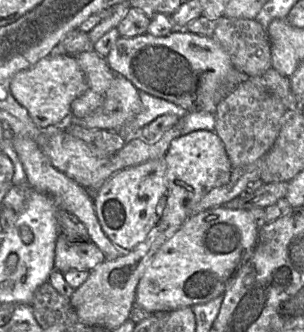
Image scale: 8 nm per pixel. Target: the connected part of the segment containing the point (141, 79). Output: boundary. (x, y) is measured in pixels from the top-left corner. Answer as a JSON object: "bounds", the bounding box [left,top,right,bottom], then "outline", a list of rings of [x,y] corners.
{"bounds":[106,29,247,113],"outline":[[[186,29],[162,37],[148,33],[119,37],[106,56],[115,74],[129,79],[139,91],[170,101],[188,111],[215,113],[217,105],[247,77],[238,71],[221,45]]]}

